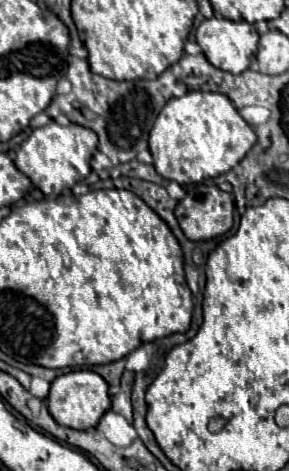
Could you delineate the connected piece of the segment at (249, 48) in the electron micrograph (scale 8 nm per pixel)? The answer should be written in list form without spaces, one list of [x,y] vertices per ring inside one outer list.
[[[211,18],[211,20],[203,20],[197,28],[197,44],[201,46],[207,60],[213,66],[233,74],[249,68],[251,58],[257,54],[257,42],[259,42],[259,34],[255,30],[255,24],[249,24],[245,20],[233,22],[227,18]]]

